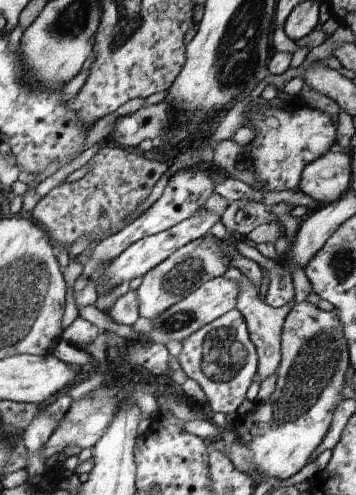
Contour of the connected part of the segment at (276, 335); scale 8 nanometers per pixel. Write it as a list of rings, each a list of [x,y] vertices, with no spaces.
[[[228,268],[223,278],[236,282],[239,287],[238,301],[235,309],[237,309],[247,322],[247,330],[250,332],[251,342],[256,344],[259,350],[259,374],[257,380],[262,382],[270,376],[283,361],[283,326],[286,324],[287,315],[291,313],[292,306],[295,306],[295,299],[282,307],[271,307],[266,301],[260,298],[259,286],[251,282],[242,271],[236,268]]]

